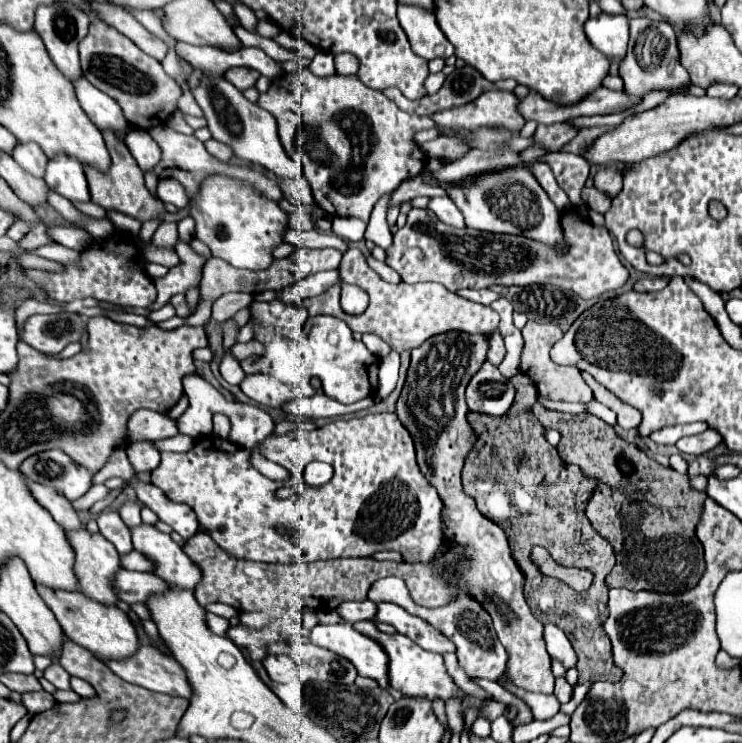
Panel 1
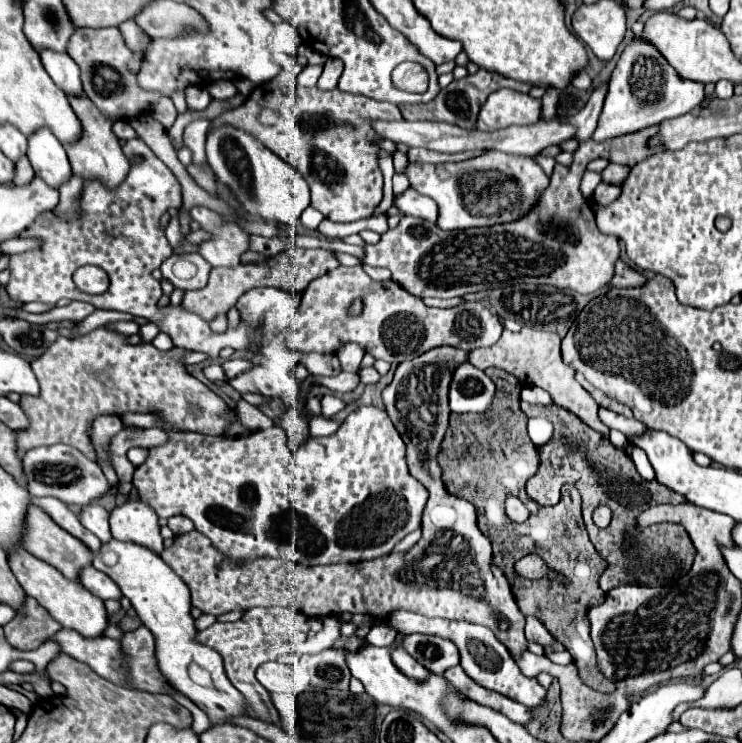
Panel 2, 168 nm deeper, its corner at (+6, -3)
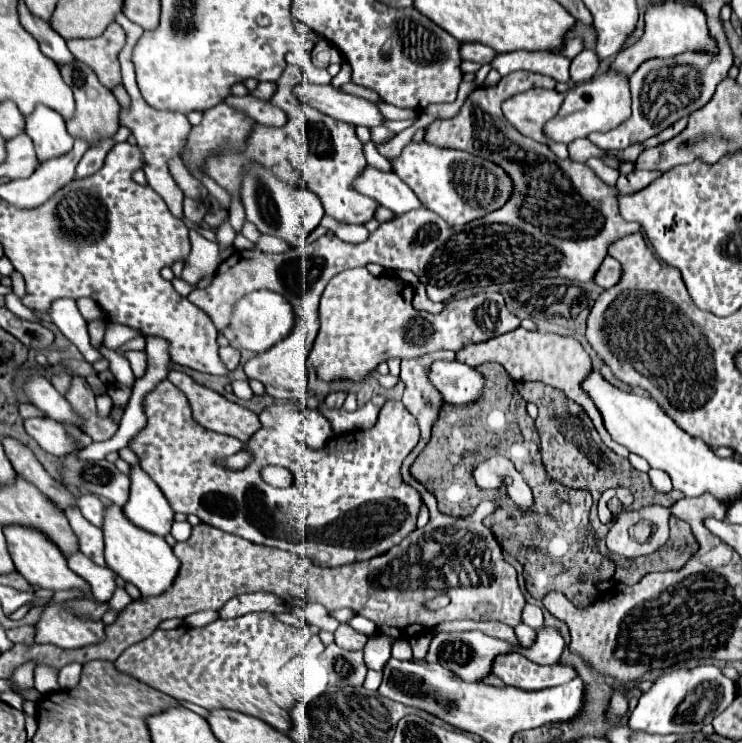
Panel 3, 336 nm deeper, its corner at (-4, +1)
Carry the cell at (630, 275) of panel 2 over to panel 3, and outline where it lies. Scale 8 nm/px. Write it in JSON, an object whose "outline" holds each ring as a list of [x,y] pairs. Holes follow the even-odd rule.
{"outline":[[[606,257],[594,275],[594,283],[600,285],[602,289],[610,289],[620,281],[620,277],[622,277],[620,263],[614,257]]]}

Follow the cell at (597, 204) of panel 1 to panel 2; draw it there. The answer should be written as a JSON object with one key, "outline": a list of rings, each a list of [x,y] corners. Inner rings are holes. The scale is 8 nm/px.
{"outline":[[[600,183],[596,189],[594,189],[594,201],[598,205],[610,205],[620,193],[620,187],[618,185],[606,185],[606,183]]]}

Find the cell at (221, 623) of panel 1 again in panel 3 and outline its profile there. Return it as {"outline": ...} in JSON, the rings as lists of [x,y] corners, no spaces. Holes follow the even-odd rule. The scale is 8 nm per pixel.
{"outline":[[[200,611],[200,613],[194,613],[188,619],[184,619],[184,623],[190,627],[204,627],[216,619],[218,619],[218,613],[214,613],[214,611]]]}

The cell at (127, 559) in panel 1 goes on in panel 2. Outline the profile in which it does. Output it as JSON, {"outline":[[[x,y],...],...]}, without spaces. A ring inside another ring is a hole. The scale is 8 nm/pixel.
{"outline":[[[112,539],[110,543],[102,545],[92,565],[110,575],[130,599],[140,621],[154,633],[156,659],[162,675],[208,715],[212,727],[228,723],[230,717],[248,715],[246,699],[230,683],[222,655],[196,639],[198,629],[194,625],[194,617],[190,615],[192,603],[188,587],[156,553],[140,545]]]}

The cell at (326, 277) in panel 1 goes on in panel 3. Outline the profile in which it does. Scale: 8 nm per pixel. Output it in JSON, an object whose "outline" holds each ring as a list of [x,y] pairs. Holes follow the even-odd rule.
{"outline":[[[266,289],[252,291],[244,295],[240,301],[236,301],[232,319],[230,319],[230,327],[234,331],[238,347],[254,353],[262,353],[272,345],[276,345],[278,341],[282,341],[292,331],[292,325],[294,325],[292,305],[288,305],[288,301],[284,301],[284,297],[280,297],[278,293],[272,293]]]}

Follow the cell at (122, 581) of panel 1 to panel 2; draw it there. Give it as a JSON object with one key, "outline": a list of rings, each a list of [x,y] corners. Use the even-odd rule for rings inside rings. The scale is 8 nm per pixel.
{"outline":[[[86,567],[82,573],[80,573],[80,579],[82,579],[82,585],[96,597],[100,597],[102,601],[108,601],[108,599],[116,599],[120,601],[124,595],[120,591],[118,585],[114,585],[114,581],[110,581],[110,577],[94,567]]]}

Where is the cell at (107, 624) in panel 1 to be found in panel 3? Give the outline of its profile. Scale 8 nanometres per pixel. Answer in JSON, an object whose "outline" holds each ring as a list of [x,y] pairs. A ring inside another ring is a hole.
{"outline":[[[4,525],[4,535],[6,535],[6,543],[8,543],[8,551],[10,557],[16,565],[16,571],[34,585],[40,585],[42,589],[52,589],[52,591],[62,591],[62,589],[82,589],[88,597],[88,583],[82,581],[76,573],[72,573],[66,565],[66,559],[62,555],[62,551],[58,549],[56,543],[52,543],[42,531],[32,529],[28,525]]]}

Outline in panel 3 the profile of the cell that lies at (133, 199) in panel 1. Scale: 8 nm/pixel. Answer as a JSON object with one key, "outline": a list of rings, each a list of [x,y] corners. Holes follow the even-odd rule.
{"outline":[[[74,61],[72,65],[58,65],[62,79],[66,81],[66,85],[70,85],[74,99],[76,99],[76,111],[72,121],[66,121],[68,133],[72,137],[84,137],[90,145],[94,145],[96,141],[104,139],[104,137],[112,137],[118,131],[118,115],[120,115],[120,105],[116,101],[116,97],[112,95],[112,91],[108,91],[98,75],[88,69],[88,65]]]}

